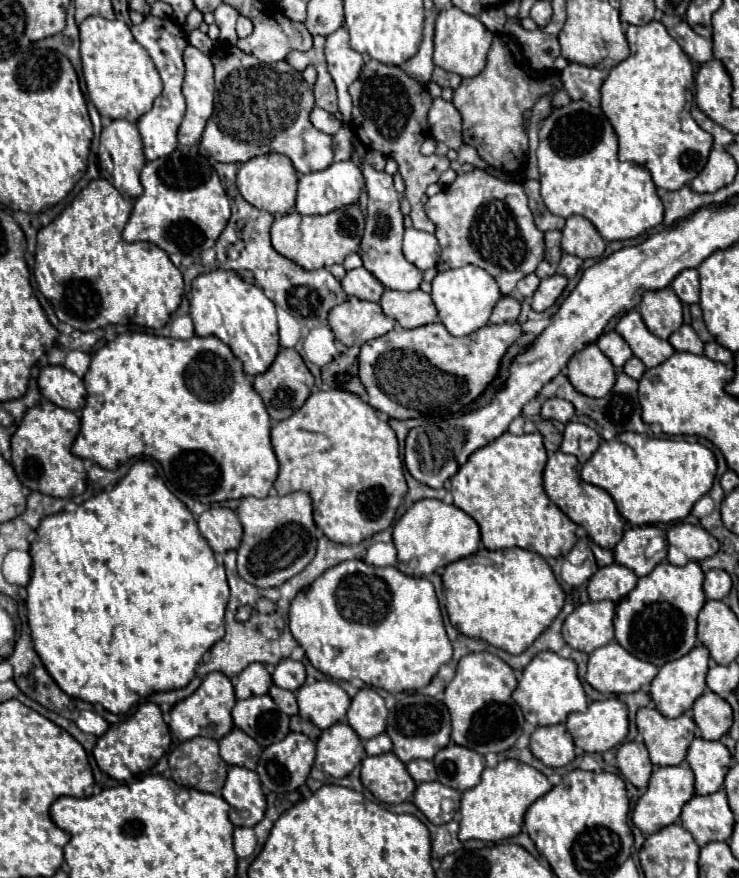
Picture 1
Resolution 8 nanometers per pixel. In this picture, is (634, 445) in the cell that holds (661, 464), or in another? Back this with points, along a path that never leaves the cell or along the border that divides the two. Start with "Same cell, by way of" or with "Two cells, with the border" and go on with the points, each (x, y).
Same cell, by way of (641, 454)

